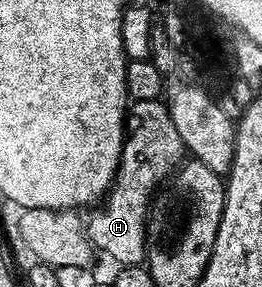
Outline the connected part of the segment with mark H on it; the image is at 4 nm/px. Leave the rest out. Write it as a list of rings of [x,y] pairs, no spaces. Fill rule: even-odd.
[[[161,99],[128,104],[125,144],[117,176],[113,178],[109,194],[92,212],[94,215],[87,219],[89,240],[102,256],[105,254],[114,259],[121,267],[135,267],[146,262],[145,224],[151,200],[158,188],[181,166],[186,155],[187,150],[178,129],[175,129],[168,106]]]

